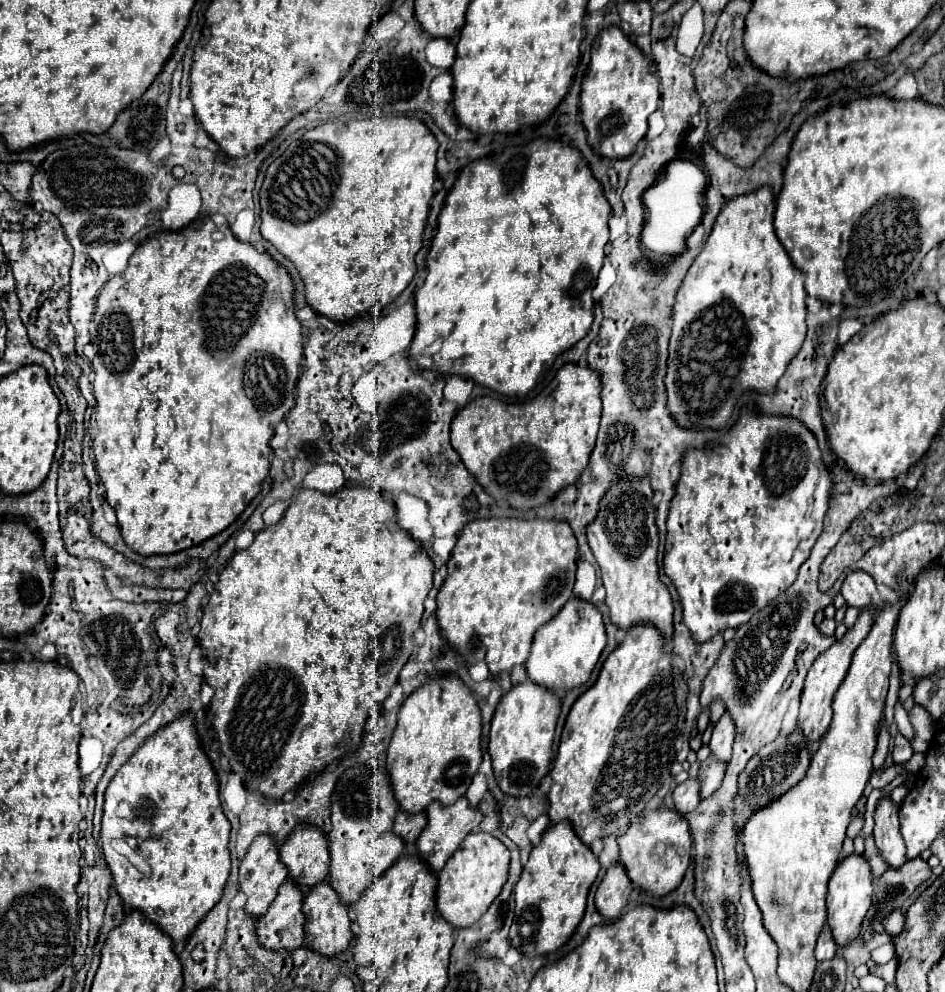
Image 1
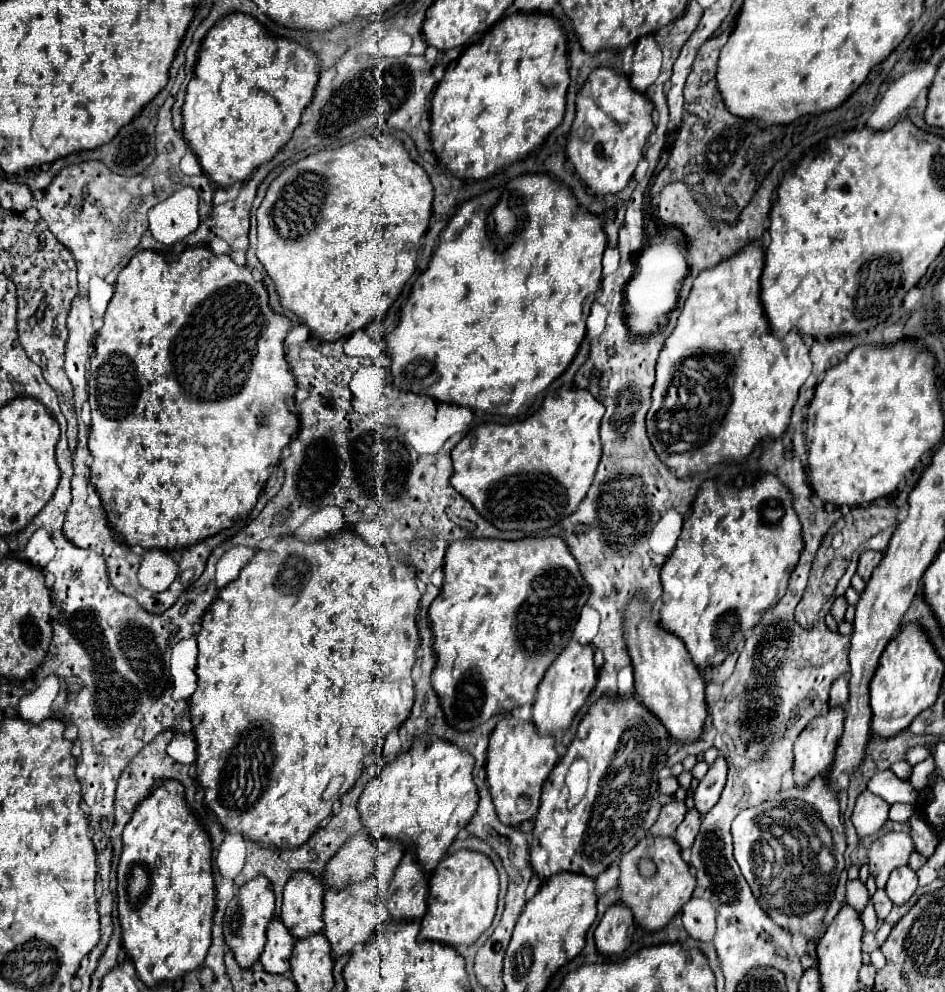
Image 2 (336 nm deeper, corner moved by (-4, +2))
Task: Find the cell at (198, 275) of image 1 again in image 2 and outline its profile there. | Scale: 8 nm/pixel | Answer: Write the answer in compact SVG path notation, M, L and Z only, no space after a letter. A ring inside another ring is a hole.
M198 245L198 247L188 247L184 249L182 253L178 253L176 257L168 257L164 253L156 253L152 249L146 249L146 251L138 251L130 263L120 271L118 275L118 281L116 281L116 287L114 287L114 297L108 305L108 311L104 315L104 325L102 329L98 331L98 337L96 337L96 359L90 359L90 373L88 373L88 401L90 401L90 407L92 407L92 425L90 425L90 435L88 435L88 449L94 457L94 463L90 467L90 483L96 487L100 499L102 499L102 505L104 505L104 513L106 513L106 519L108 519L108 525L124 537L124 541L134 547L144 547L144 549L182 549L182 547L192 547L196 543L200 543L202 539L210 537L210 535L216 535L218 531L222 529L228 529L234 525L234 521L238 519L244 519L252 513L256 501L258 501L258 495L262 493L264 485L266 485L266 479L272 475L274 467L278 465L280 461L280 453L282 449L296 437L298 433L298 413L296 413L296 403L294 403L294 387L296 387L296 379L294 375L290 373L290 367L286 363L286 357L284 357L284 337L288 335L290 331L290 321L284 317L284 315L278 315L274 313L270 307L268 307L268 293L266 293L266 287L262 281L256 281L252 271L248 267L238 267L230 255L214 255L208 247L204 245Z

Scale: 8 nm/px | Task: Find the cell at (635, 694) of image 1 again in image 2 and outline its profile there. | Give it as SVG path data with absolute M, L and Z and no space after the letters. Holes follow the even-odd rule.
M634 695L618 697L616 701L608 701L608 697L602 697L596 705L592 705L584 715L576 731L576 737L568 747L566 757L560 759L560 763L554 767L548 781L544 783L542 803L540 803L542 811L538 811L534 819L530 859L528 859L528 865L534 871L534 875L538 875L540 881L546 881L548 877L562 871L580 873L586 877L598 877L602 871L606 871L612 865L612 861L622 855L622 849L626 847L628 841L634 839L636 829L642 825L650 809L650 803L656 797L658 771L666 763L670 745L672 739L668 737L664 725ZM576 757L584 757L590 765L590 787L588 795L580 801L580 805L568 809L566 807L568 789L564 787L564 775Z

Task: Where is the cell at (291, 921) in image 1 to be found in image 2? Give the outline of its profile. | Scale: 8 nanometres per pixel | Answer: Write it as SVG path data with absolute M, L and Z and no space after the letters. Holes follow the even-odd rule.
M272 921L268 925L268 941L264 947L264 953L260 957L260 963L264 971L284 975L290 969L290 953L294 947L292 935L286 931L282 921Z

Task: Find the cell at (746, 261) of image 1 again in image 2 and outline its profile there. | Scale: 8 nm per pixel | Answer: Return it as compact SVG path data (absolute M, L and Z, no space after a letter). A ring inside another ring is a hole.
M750 243L744 247L744 253L736 253L732 261L724 261L724 265L700 273L678 317L674 333L660 351L646 429L660 461L682 479L708 471L724 461L742 463L758 443L780 437L790 423L798 389L812 371L808 347L798 333L788 333L784 339L776 339L770 333L760 303L762 267L764 247L762 243Z

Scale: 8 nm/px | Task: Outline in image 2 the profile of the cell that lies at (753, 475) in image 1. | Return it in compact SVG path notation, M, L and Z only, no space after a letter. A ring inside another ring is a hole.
M762 475L752 487L742 489L714 479L704 481L694 501L692 515L684 521L682 535L660 573L664 585L660 627L684 641L692 661L700 669L718 667L730 653L742 647L746 631L762 619L766 609L782 599L800 549L800 523L792 509L792 497L788 497L788 489L784 489L778 477Z

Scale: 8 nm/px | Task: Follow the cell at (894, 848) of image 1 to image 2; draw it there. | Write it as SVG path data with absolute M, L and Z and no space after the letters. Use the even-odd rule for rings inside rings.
M904 865L904 867L896 869L896 873L890 873L886 893L894 905L904 905L912 899L916 887L918 887L916 873Z

